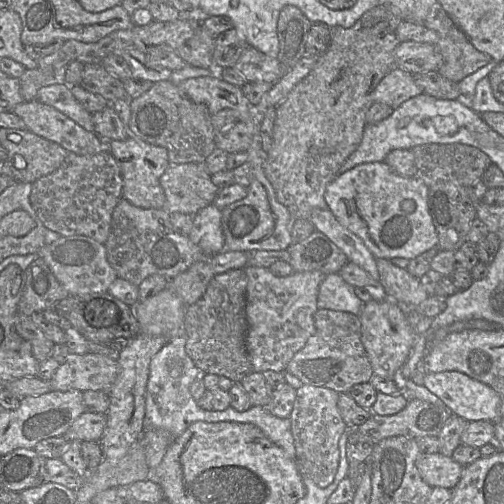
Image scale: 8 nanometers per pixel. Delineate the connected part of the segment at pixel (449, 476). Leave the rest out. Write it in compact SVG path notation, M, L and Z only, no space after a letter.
M441 453L420 454L416 460L421 478L431 487L453 489L459 482L464 467L452 457Z

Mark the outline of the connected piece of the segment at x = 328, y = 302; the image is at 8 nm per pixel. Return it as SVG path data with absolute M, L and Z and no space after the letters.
M326 275L319 286L317 297L318 309L348 312L359 317L362 302L355 294L354 287L339 275Z

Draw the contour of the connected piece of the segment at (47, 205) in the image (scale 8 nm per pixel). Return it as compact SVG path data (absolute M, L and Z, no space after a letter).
M107 150L92 155L69 152L54 172L32 183L30 204L43 225L61 236L83 235L104 244L114 208L122 198L121 169Z

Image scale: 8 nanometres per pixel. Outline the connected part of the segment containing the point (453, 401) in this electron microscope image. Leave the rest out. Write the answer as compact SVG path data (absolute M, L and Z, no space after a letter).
M457 371L426 373L423 385L436 395L453 415L464 418L468 422L486 420L496 422L500 419L501 398L490 386L474 380Z

